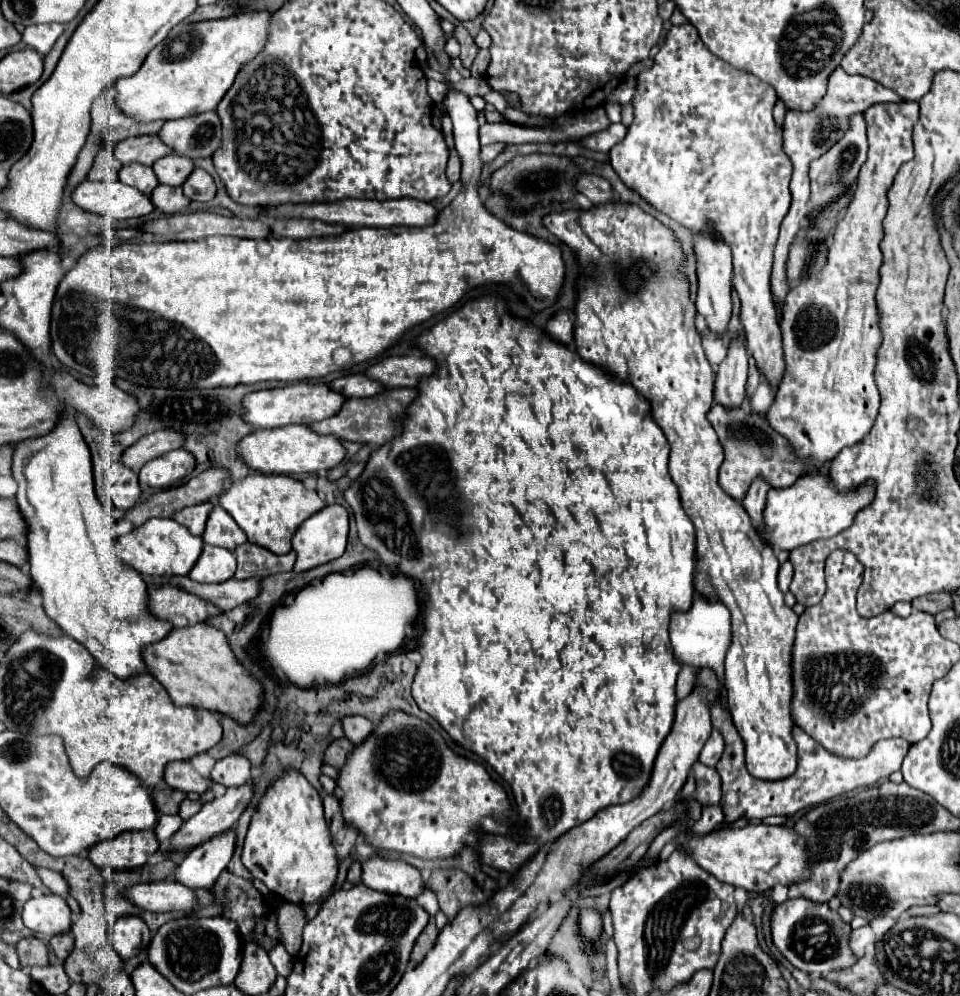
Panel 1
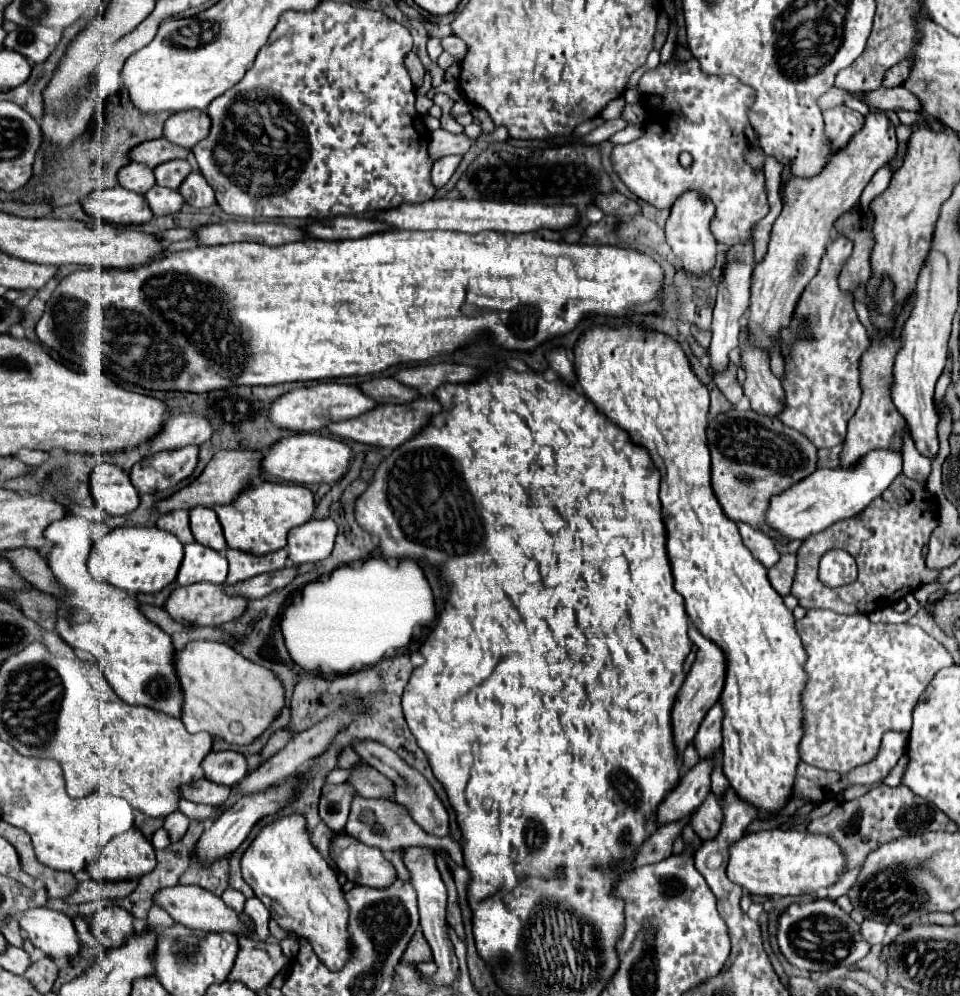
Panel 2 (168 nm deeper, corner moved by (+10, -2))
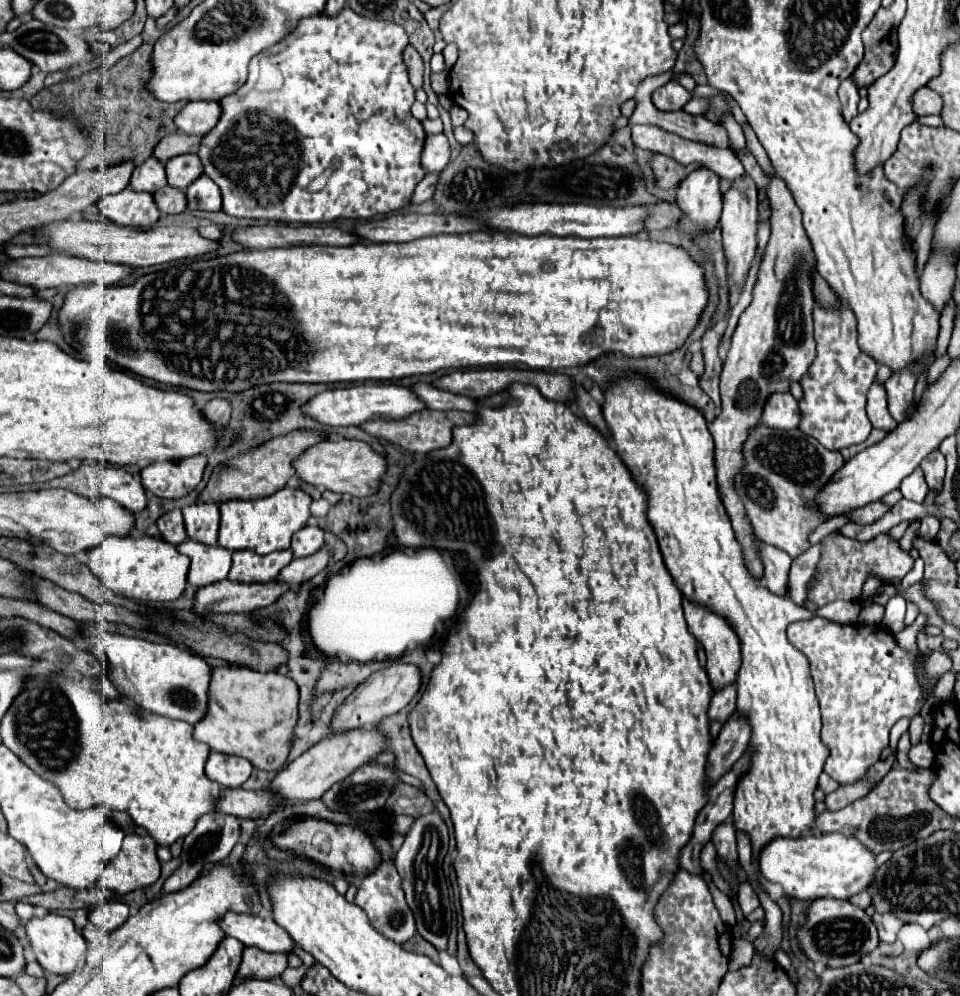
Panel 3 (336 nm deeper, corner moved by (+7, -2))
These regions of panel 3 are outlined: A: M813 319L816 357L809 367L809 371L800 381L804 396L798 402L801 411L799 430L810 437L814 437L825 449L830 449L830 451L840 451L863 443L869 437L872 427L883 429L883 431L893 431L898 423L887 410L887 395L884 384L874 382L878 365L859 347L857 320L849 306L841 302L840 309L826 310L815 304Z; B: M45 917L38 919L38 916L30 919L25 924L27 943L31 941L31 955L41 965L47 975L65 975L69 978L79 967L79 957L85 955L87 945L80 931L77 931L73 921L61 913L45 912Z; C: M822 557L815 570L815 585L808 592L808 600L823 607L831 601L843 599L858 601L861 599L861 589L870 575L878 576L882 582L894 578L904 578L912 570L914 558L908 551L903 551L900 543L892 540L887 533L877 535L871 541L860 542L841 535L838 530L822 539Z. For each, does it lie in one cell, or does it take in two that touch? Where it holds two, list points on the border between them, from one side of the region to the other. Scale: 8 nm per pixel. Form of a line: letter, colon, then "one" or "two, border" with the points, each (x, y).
A: two, border (873, 381), (866, 394), (865, 406), (868, 421), (872, 426)
B: one
C: one

